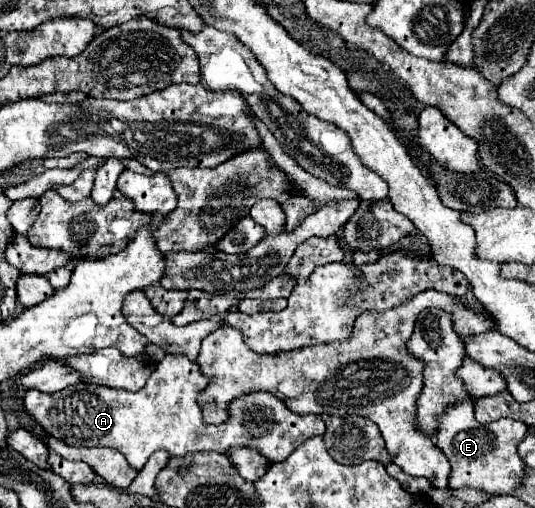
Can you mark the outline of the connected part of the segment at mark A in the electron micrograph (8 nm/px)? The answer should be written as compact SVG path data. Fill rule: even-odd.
M167 354L149 376L147 384L139 392L113 390L99 384L75 384L55 394L43 394L39 390L27 390L25 410L57 440L69 446L105 446L119 450L133 470L143 470L149 456L165 448L171 456L185 456L189 452L221 452L231 446L257 448L269 462L281 462L291 456L305 440L321 436L325 422L315 416L293 414L267 392L255 392L237 398L229 406L229 420L211 426L203 422L197 394L207 386L207 378L199 372L199 366L181 354Z

